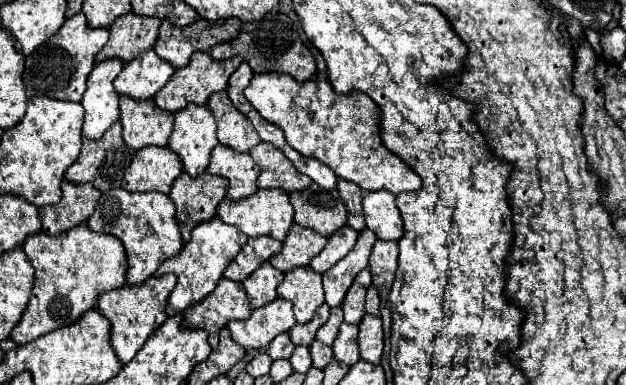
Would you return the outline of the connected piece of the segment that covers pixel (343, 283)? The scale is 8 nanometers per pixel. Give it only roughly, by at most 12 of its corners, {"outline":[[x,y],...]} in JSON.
{"outline":[[359,232],[355,248],[323,274],[325,302],[343,304],[367,266],[377,236]]}

